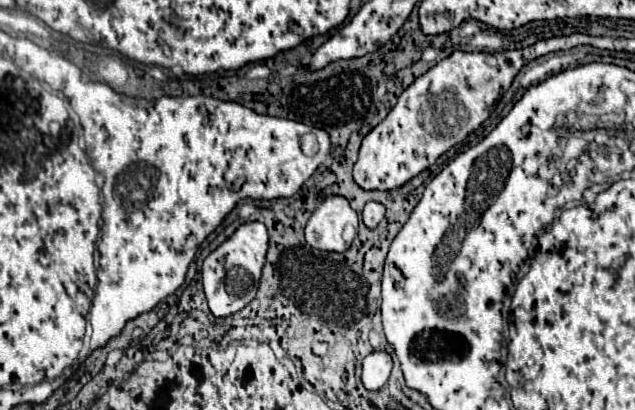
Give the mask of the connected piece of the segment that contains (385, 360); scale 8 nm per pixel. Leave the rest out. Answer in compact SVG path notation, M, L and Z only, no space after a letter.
M373 350L363 360L363 384L367 390L379 390L387 384L391 372L391 356L383 350Z

